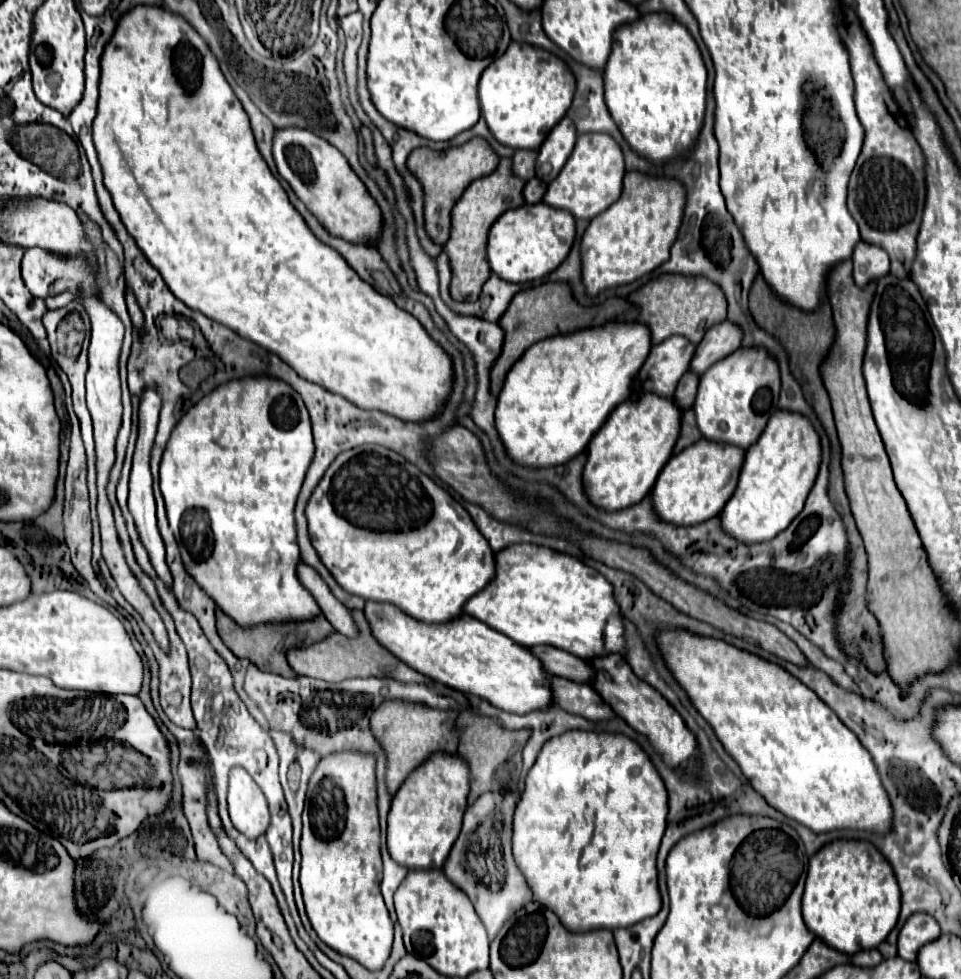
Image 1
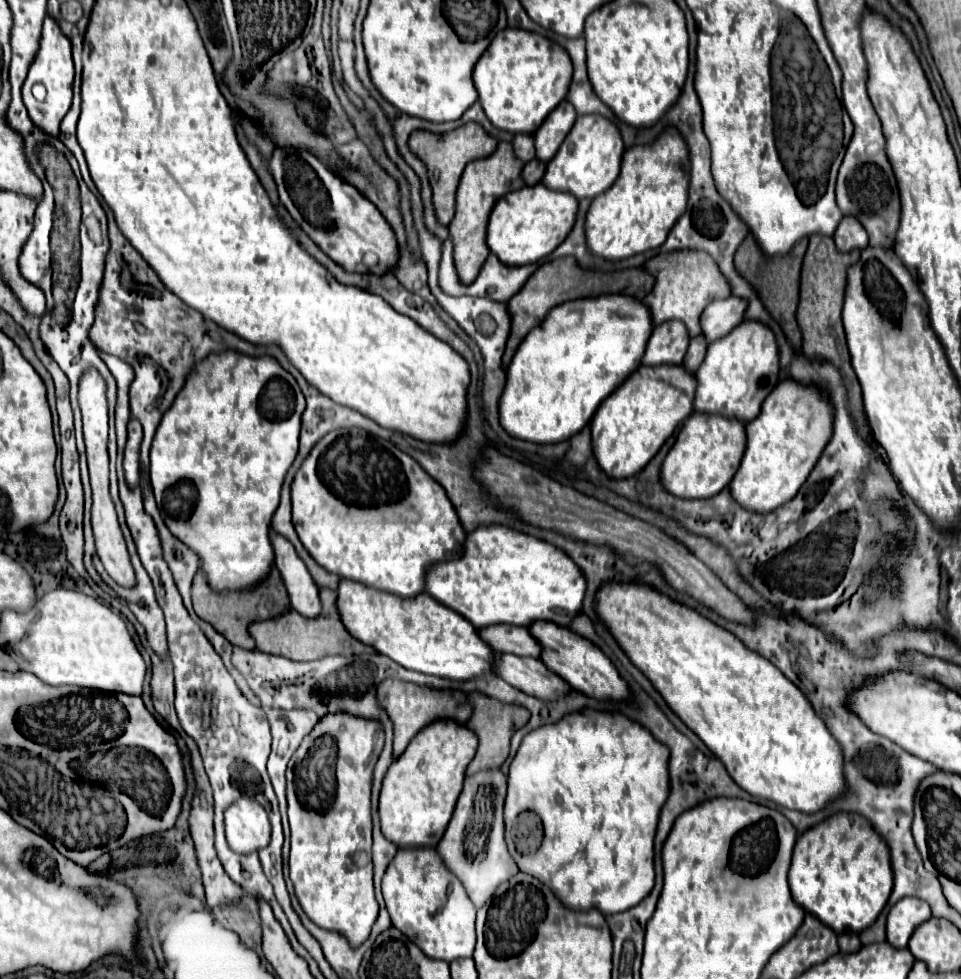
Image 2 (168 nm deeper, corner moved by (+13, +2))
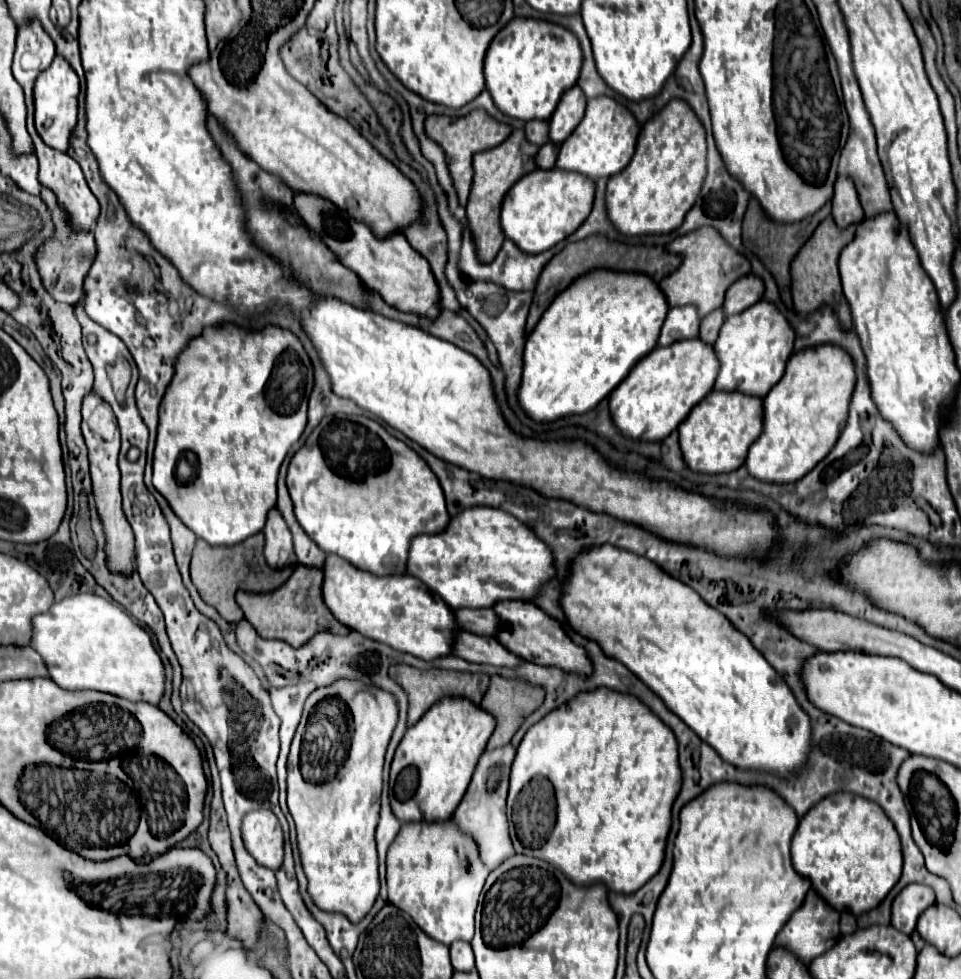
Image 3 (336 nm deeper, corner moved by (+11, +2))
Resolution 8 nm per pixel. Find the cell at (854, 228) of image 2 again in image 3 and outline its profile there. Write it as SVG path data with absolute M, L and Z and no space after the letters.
M838 178L834 186L834 198L832 198L832 216L838 228L848 228L850 224L860 224L864 220L862 206L858 202L858 194L854 192L854 184L848 180Z

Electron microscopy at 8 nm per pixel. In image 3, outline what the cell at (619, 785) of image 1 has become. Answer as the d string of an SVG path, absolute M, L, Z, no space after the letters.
M598 688L574 696L568 704L544 716L526 732L512 764L508 804L514 804L518 792L528 784L522 790L522 820L514 822L514 828L526 848L538 848L544 842L542 848L530 850L530 856L558 868L572 884L590 886L600 882L616 894L634 894L654 878L662 866L670 832L670 808L678 796L680 782L678 742L674 740L674 732L634 696Z

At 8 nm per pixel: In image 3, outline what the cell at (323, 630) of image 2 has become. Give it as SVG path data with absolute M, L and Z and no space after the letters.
M298 566L290 580L284 584L284 588L274 590L272 594L248 594L238 592L236 602L242 608L246 620L254 624L254 630L266 638L266 640L282 640L290 644L292 648L300 648L308 644L318 632L332 632L332 634L348 634L350 630L338 622L322 598L322 584L324 584L324 572L318 572L318 568L306 568Z

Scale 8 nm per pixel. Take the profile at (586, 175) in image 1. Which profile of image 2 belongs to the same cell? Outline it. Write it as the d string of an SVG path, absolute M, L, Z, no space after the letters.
M578 116L556 156L548 162L542 184L552 190L570 192L576 198L594 198L608 190L620 172L624 142L616 124L604 116Z

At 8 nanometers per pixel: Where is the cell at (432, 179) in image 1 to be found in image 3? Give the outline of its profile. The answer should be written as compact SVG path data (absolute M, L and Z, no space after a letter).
M474 110L464 118L428 116L426 122L424 122L424 132L430 140L434 140L444 150L448 172L450 172L450 178L452 178L456 194L458 194L458 202L460 202L460 206L466 206L470 184L472 184L472 156L476 152L490 150L490 148L502 144L508 138L508 134L512 132L512 128L506 126L506 124L496 122L484 110Z

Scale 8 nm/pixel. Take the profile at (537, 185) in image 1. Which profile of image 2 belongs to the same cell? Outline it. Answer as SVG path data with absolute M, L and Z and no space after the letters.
M530 160L524 170L522 170L522 176L524 176L524 182L526 184L536 184L542 180L546 172L546 162L540 162L540 160Z

